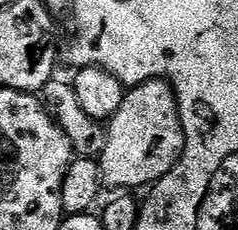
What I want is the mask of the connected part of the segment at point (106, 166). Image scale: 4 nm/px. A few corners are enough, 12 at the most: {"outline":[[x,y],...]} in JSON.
{"outline":[[166,79],[130,88],[97,162],[108,188],[150,188],[183,155]]}

